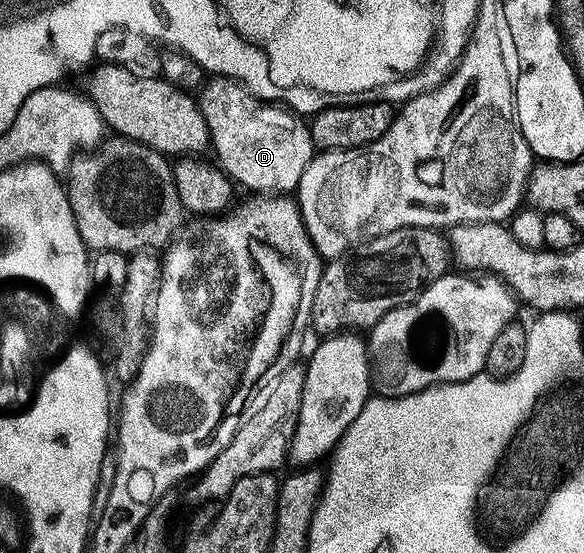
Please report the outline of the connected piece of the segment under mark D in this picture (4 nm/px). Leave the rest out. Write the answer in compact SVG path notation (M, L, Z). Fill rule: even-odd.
M213 76L208 81L199 93L199 105L207 120L212 153L217 153L216 165L238 187L246 186L257 196L285 196L296 191L315 153L306 119L276 101L257 97L233 78Z

